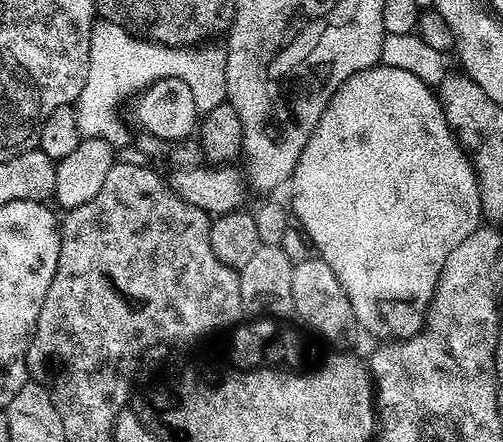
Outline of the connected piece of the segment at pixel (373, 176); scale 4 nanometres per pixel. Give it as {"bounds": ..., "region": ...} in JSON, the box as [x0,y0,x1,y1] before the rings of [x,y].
{"bounds":[289,65,484,341],"region":[[[376,65],[357,72],[353,77],[346,79],[333,93],[325,113],[321,113],[321,121],[313,129],[305,149],[295,166],[295,173],[289,180],[291,187],[290,210],[299,220],[298,226],[311,240],[312,248],[317,252],[318,258],[333,269],[337,281],[341,281],[341,289],[351,302],[351,308],[355,314],[355,322],[361,328],[364,327],[371,335],[376,335],[379,341],[394,341],[407,339],[410,335],[416,335],[423,328],[423,320],[427,314],[427,308],[431,306],[431,298],[437,289],[437,281],[441,277],[441,269],[445,265],[445,257],[469,233],[476,231],[481,226],[484,218],[483,206],[479,200],[479,182],[475,179],[475,170],[471,160],[467,158],[467,152],[459,145],[455,138],[453,128],[445,121],[443,107],[439,104],[439,96],[428,84],[422,83],[413,73],[405,73],[405,69],[393,69]]]}

